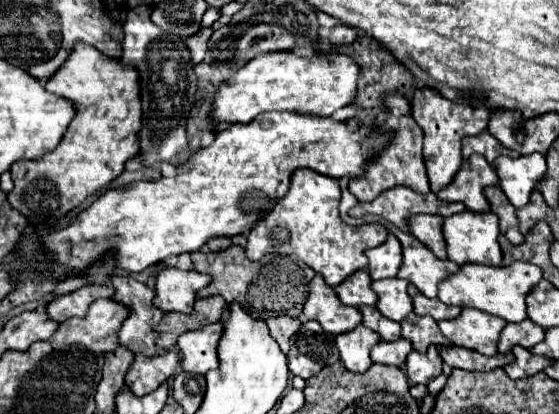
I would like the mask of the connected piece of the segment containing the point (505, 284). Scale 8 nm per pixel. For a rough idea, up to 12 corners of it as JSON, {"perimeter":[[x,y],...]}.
{"perimeter":[[529,262],[465,264],[439,284],[439,300],[507,322],[527,318],[541,278]]}

